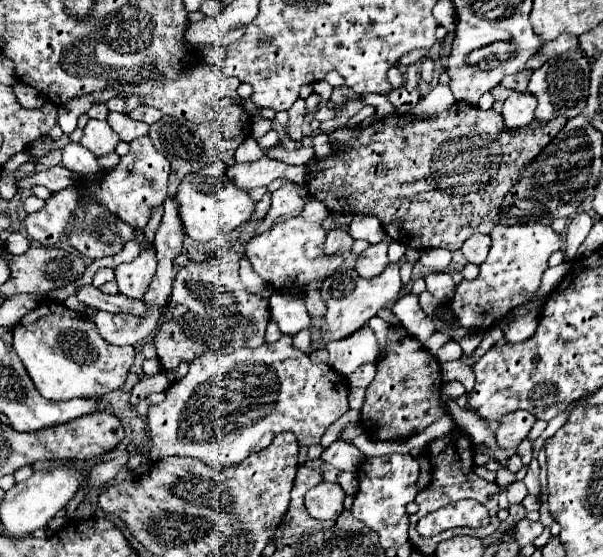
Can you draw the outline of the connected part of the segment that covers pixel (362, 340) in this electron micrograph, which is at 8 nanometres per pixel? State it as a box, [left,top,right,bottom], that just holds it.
[309,326,377,376]

